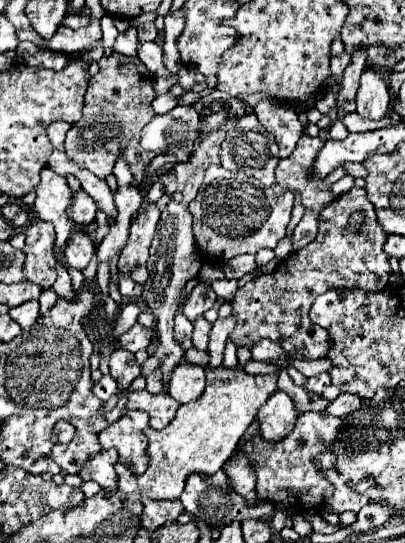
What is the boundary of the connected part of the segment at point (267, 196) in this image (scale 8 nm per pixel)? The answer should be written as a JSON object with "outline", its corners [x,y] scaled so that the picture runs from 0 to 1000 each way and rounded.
{"outline":[[[526,302],[506,317],[506,335],[486,354],[486,365],[467,376],[486,457],[496,468],[541,483],[590,468],[630,471],[644,457],[674,460],[704,435],[719,383],[723,357],[714,346],[684,335],[659,346],[595,317],[565,317],[546,302]]]}

